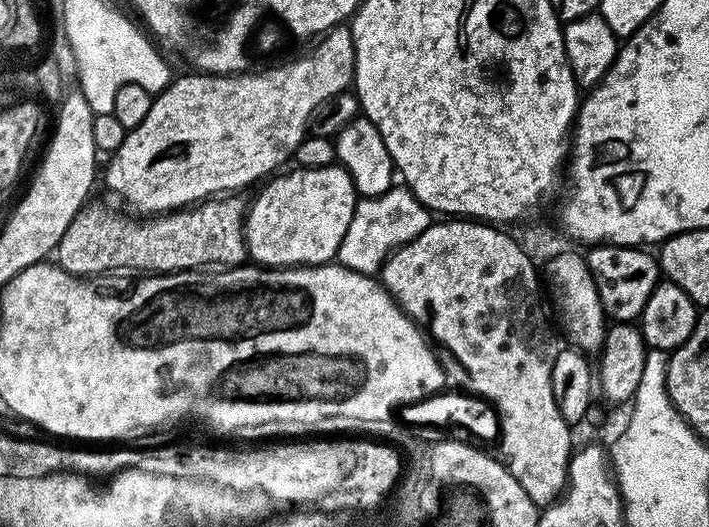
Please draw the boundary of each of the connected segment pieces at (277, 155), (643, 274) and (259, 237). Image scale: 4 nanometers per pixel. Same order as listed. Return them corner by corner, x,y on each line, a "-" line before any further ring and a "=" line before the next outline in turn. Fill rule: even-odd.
351,27
332,28
319,37
316,46
309,56
288,60
277,68
261,67
235,74
177,75
168,87
155,93
150,114
136,128
128,129
122,146
111,153
112,161
102,172
102,184
104,180
110,191
117,192
133,208
129,208
133,213
147,218
175,212
221,194
236,194
255,180
271,177
295,157
298,146
309,135
314,110
326,98
334,98
334,94
353,87
356,59
=
598,244
586,252
588,269
596,283
598,298
604,307
605,317
612,322
628,322
650,302
656,285
661,283
662,273
655,255
640,246
622,244
=
339,163
321,168
297,167
295,171
273,175
246,208
244,241
248,255
265,268
298,268
335,261
338,246
342,246
342,237
350,227
350,218
354,218
358,193
350,174

